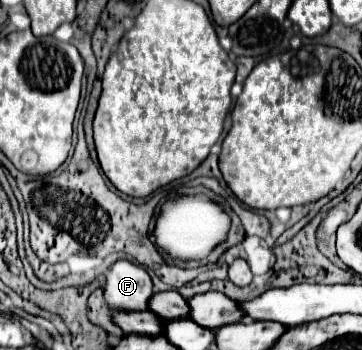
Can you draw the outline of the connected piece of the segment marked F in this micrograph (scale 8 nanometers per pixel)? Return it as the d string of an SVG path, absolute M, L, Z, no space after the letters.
M118 259L106 273L104 301L112 309L146 311L152 293L152 281L146 269L128 259Z

